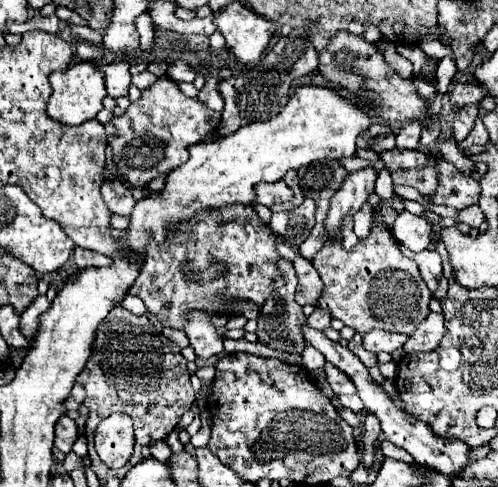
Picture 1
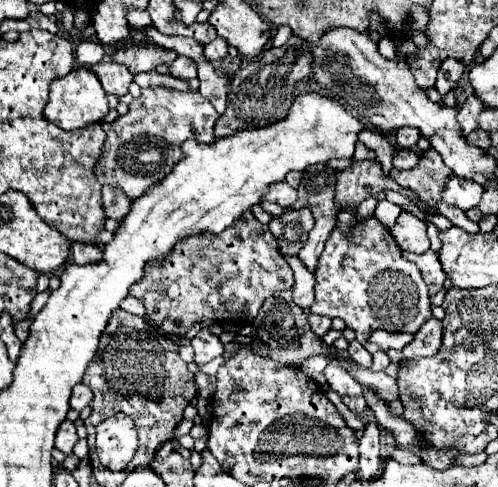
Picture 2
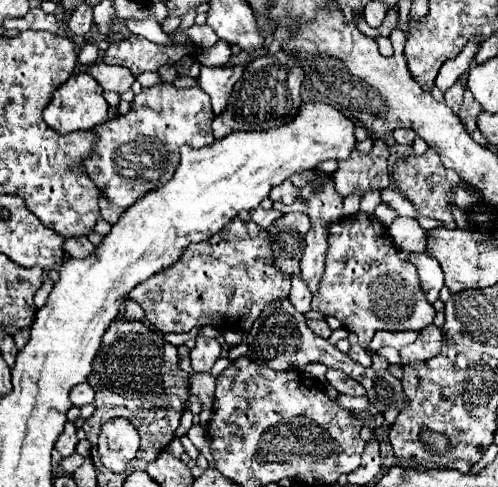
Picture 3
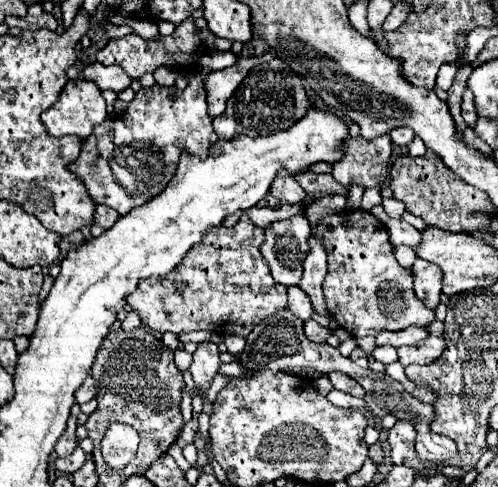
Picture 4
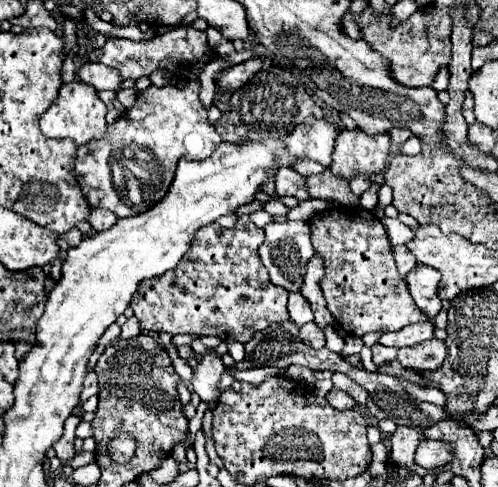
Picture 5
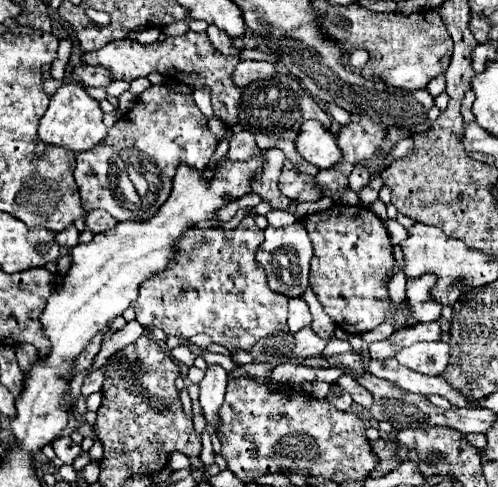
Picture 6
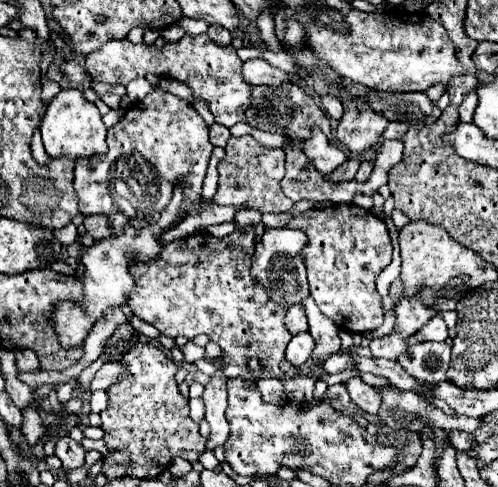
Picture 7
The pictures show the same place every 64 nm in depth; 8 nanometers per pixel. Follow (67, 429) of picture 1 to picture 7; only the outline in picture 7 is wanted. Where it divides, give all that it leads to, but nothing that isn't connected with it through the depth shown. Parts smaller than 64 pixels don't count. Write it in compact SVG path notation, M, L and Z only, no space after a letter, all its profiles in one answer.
M60 438L56 444L56 456L62 460L62 470L74 470L84 466L84 454L86 450L82 448L80 442L74 442L72 438Z

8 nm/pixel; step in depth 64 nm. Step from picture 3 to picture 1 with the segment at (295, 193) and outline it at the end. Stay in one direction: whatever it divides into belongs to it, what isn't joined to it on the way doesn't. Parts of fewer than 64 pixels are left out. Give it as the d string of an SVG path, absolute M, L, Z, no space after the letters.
M278 180L276 184L260 184L260 188L256 188L256 204L272 206L272 204L288 202L292 198L294 192L286 186L284 180Z

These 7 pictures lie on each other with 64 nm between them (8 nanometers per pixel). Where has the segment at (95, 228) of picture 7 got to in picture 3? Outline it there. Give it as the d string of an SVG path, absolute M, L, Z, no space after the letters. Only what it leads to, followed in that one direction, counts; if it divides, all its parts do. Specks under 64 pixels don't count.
M100 200L100 218L108 224L114 224L124 210L116 208L116 204L108 204L108 200Z

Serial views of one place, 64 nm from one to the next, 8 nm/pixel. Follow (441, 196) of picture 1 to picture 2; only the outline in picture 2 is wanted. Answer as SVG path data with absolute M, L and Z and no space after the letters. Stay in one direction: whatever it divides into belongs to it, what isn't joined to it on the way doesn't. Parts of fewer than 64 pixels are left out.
M452 176L444 188L444 196L442 200L446 204L452 204L452 206L458 206L460 210L470 210L470 208L476 208L480 198L482 198L482 188L480 184L472 182L472 180L464 180L464 178L458 178L458 176Z

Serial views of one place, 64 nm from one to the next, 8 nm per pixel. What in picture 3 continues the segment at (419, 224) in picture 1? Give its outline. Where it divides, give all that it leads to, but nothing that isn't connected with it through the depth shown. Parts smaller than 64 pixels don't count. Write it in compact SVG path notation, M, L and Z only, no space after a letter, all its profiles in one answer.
M396 218L388 226L388 234L396 248L408 252L424 252L426 232L420 228L420 224L414 218Z

